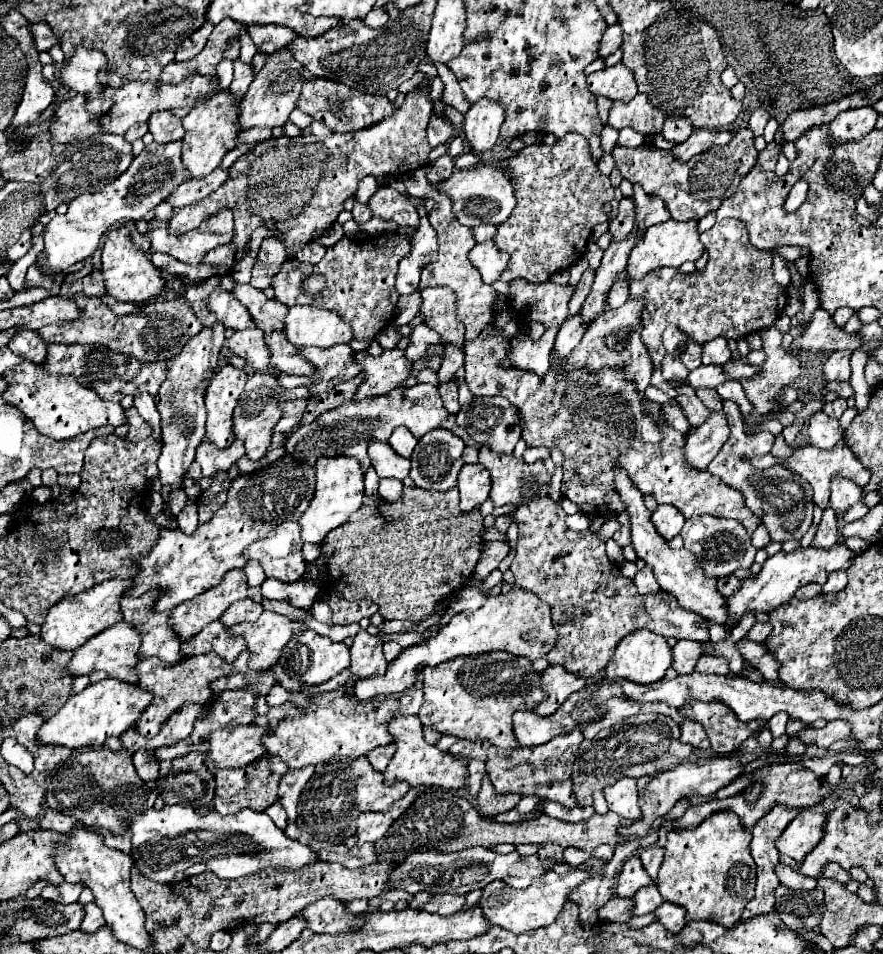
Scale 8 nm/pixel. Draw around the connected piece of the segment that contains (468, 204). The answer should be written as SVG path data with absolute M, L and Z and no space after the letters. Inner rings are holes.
M492 163L492 165L476 165L472 169L462 169L462 171L454 171L452 177L440 185L436 185L436 189L440 193L446 193L448 197L452 197L452 207L456 217L460 219L462 225L466 227L478 227L484 223L504 223L514 207L516 207L516 199L514 199L514 185L512 185L512 175L508 169L504 169L500 163Z

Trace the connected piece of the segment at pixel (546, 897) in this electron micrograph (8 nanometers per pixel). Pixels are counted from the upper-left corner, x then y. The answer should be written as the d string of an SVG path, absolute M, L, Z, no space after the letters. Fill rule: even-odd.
M590 859L590 861L582 863L580 867L576 867L574 871L570 871L568 875L556 875L554 871L550 871L544 877L534 879L534 883L528 889L514 889L502 881L494 881L482 889L478 907L486 915L488 923L504 927L512 933L524 933L524 931L532 931L538 927L546 927L556 921L558 913L562 911L564 903L568 901L568 893L572 893L584 879L602 871L604 865L606 865L606 861L602 861L602 859ZM584 867L590 867L592 871L584 871Z

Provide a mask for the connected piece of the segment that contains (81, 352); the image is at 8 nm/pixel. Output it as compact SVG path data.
M48 345L48 357L44 363L48 373L54 375L74 375L86 387L92 387L104 401L122 401L126 395L150 393L156 395L162 381L166 379L166 363L142 365L132 357L110 351L102 345Z

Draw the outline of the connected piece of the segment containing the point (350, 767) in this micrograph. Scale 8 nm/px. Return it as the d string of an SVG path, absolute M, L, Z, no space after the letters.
M366 757L352 759L332 759L330 763L316 765L314 775L304 787L302 801L298 803L296 825L318 841L328 841L342 845L346 837L354 837L356 819L364 811L386 811L394 801L408 793L406 783L386 785L384 775L378 773Z

